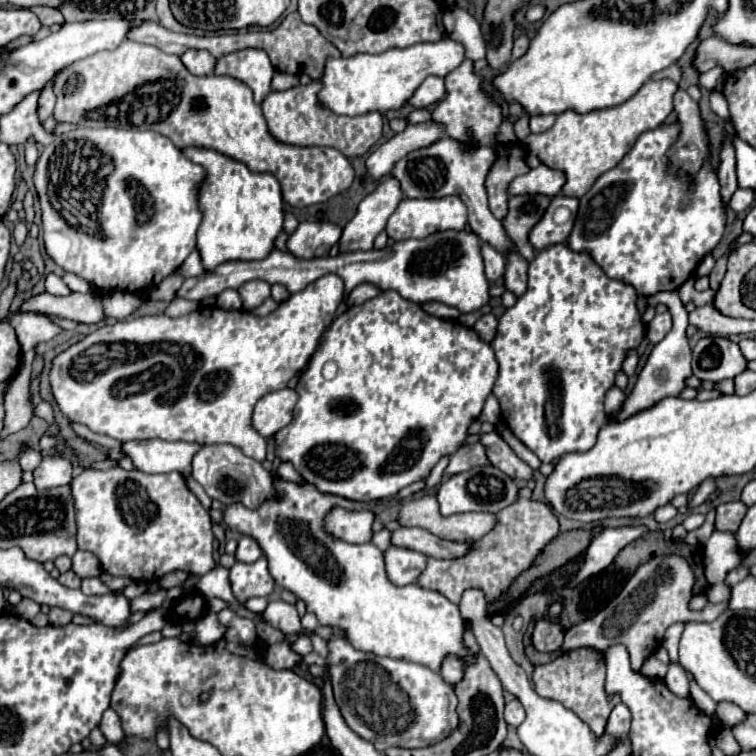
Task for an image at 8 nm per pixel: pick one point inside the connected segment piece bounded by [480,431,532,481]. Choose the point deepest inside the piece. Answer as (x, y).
(499, 454)

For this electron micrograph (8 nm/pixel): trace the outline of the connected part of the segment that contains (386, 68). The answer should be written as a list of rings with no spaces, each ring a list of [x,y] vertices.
[[[452,39],[438,43],[418,43],[406,49],[388,49],[378,55],[360,53],[354,57],[328,59],[322,77],[320,101],[338,115],[364,115],[364,113],[386,113],[402,109],[418,85],[428,77],[446,77],[464,61],[464,47]]]

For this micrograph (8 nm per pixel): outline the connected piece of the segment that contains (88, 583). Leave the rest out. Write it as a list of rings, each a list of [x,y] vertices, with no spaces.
[[[88,577],[88,579],[82,579],[82,593],[86,595],[104,595],[108,593],[108,587],[98,579],[98,577]]]

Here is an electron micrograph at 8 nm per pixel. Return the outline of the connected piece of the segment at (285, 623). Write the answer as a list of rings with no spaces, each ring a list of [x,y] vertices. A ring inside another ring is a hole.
[[[280,599],[268,603],[268,607],[264,611],[264,619],[272,627],[280,629],[282,633],[298,633],[302,629],[300,615],[298,615],[296,607],[286,603],[286,601],[280,601]]]

